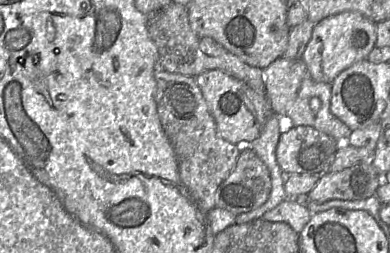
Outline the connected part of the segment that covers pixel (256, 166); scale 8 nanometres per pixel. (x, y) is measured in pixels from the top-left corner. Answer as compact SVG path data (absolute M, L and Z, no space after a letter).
M250 145L243 146L236 165L216 192L216 207L235 216L263 205L272 190L270 172Z

